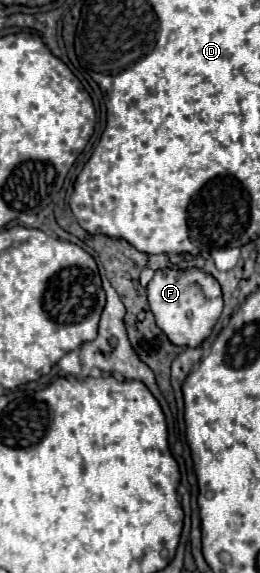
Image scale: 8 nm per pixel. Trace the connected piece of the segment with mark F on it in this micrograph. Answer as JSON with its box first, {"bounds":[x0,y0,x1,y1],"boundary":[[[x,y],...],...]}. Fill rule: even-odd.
{"bounds":[148,268,222,348],"boundary":[[[200,268],[190,270],[158,270],[148,284],[150,310],[156,316],[156,326],[176,346],[198,348],[212,332],[222,312],[222,292],[214,276]],[[190,314],[190,318],[188,318]]]}

